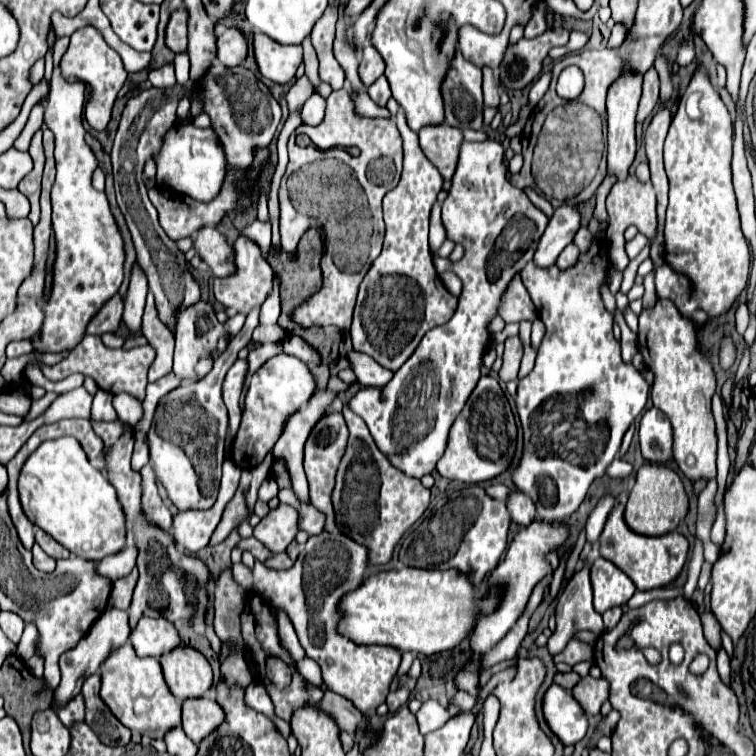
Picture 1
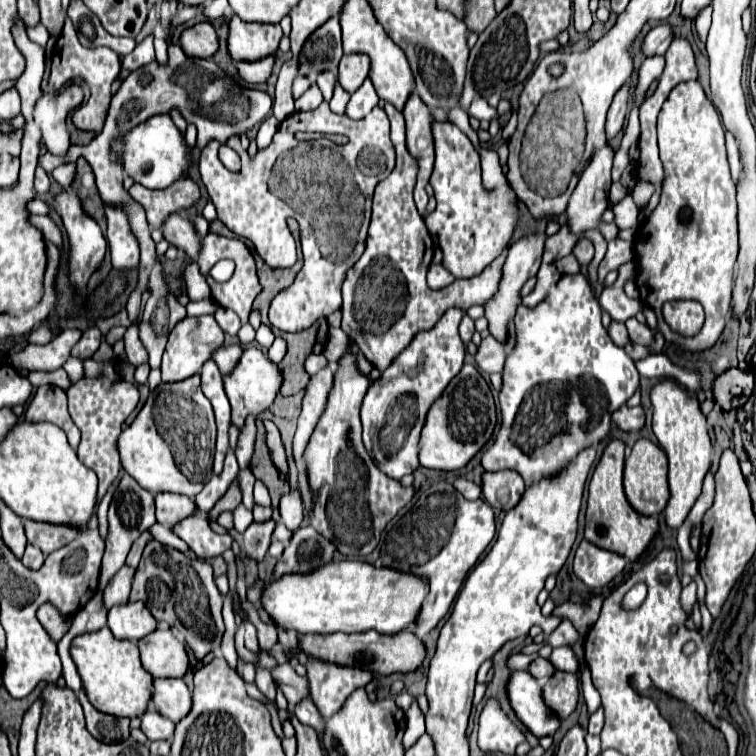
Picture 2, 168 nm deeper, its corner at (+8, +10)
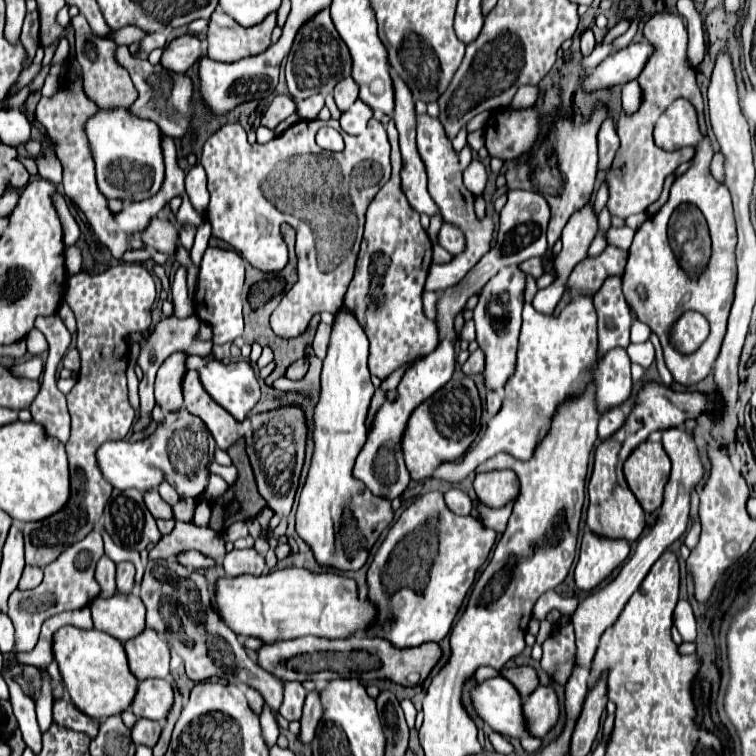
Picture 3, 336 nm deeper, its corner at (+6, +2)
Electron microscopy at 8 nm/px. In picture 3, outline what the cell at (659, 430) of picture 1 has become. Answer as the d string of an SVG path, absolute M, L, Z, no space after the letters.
M619 407L605 411L599 419L599 429L597 429L599 439L603 441L603 439L611 437L611 433L615 433L623 425L623 421L625 421L625 413Z

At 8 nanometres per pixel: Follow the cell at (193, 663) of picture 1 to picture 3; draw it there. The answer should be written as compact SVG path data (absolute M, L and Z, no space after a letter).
M143 629L137 637L125 641L123 647L129 669L139 681L169 675L169 647L153 629Z

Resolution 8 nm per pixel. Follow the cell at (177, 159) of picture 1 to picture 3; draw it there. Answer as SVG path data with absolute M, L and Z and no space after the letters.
M99 107L97 113L85 121L83 131L87 135L91 157L95 161L97 187L107 199L121 199L125 203L143 201L153 197L161 189L165 173L161 129L153 121L141 119L125 107Z

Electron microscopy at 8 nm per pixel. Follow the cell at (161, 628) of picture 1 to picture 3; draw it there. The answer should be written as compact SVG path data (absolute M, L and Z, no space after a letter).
M115 593L107 599L95 597L89 609L93 627L119 641L127 641L127 637L135 637L145 629L145 605L135 593Z

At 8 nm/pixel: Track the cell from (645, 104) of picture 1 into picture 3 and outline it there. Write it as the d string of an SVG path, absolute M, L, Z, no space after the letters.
M605 119L597 133L599 141L599 171L607 171L615 157L615 149L619 149L619 137L615 137L615 123Z

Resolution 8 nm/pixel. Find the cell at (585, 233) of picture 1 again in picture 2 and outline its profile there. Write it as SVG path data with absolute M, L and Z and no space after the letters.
M561 225L555 235L547 237L545 253L543 253L543 263L555 263L557 259L569 255L571 247L577 245L577 241L579 241L579 235L571 233L567 225Z

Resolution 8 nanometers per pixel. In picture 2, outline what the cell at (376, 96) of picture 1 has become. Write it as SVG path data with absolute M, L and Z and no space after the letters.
M369 77L363 81L363 85L351 95L351 101L347 105L347 111L345 115L349 115L351 119L361 119L365 117L375 105L377 105L379 97L377 97L377 91L373 87L373 83L369 81Z

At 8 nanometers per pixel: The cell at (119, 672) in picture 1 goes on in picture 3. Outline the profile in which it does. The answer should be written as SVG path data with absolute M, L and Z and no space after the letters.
M65 625L53 635L53 659L59 665L65 691L69 693L73 705L85 715L105 721L107 717L117 715L131 705L137 679L133 673L129 673L127 655L123 653L123 645L115 637L97 629L79 629Z

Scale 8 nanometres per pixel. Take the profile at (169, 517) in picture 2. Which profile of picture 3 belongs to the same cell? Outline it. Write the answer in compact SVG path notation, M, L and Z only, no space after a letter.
M157 489L145 491L145 493L143 493L143 499L145 499L145 505L147 505L147 509L151 511L153 517L157 517L157 519L171 519L171 517L173 517L171 507L159 497Z

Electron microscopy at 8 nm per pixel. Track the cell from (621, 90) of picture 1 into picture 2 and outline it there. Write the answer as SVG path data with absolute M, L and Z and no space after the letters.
M605 143L597 153L595 157L591 159L591 163L585 167L585 173L581 173L579 177L579 185L575 187L571 199L569 199L569 207L567 207L567 215L569 215L569 221L567 225L577 231L577 233L583 233L587 229L599 229L603 233L603 237L607 241L615 239L619 229L613 225L613 223L601 223L601 215L603 211L607 209L607 193L609 193L609 187L611 187L611 169L613 169L613 157L615 157L615 149Z

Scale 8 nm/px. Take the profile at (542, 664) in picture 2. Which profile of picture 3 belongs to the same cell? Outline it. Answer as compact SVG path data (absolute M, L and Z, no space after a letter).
M505 667L505 669L501 669L499 675L505 677L507 681L511 681L523 699L539 685L537 671L531 667Z

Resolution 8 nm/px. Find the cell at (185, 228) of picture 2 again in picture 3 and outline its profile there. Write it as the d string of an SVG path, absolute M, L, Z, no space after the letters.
M153 217L149 225L141 231L141 241L145 243L147 249L155 249L155 251L173 255L179 237L177 237L177 229L167 219Z

